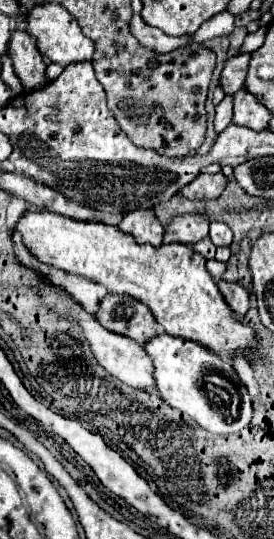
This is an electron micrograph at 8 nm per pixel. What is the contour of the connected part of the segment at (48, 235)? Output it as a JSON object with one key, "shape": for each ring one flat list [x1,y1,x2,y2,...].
{"shape":[[26,212,16,230,34,258,70,274,90,278,108,288,110,294,126,294,146,304,156,322,170,336,196,340,220,356,244,354,254,346,254,330,232,318,214,278,206,270,206,260,188,244,138,244,118,226,102,222,70,220,52,212]]}

